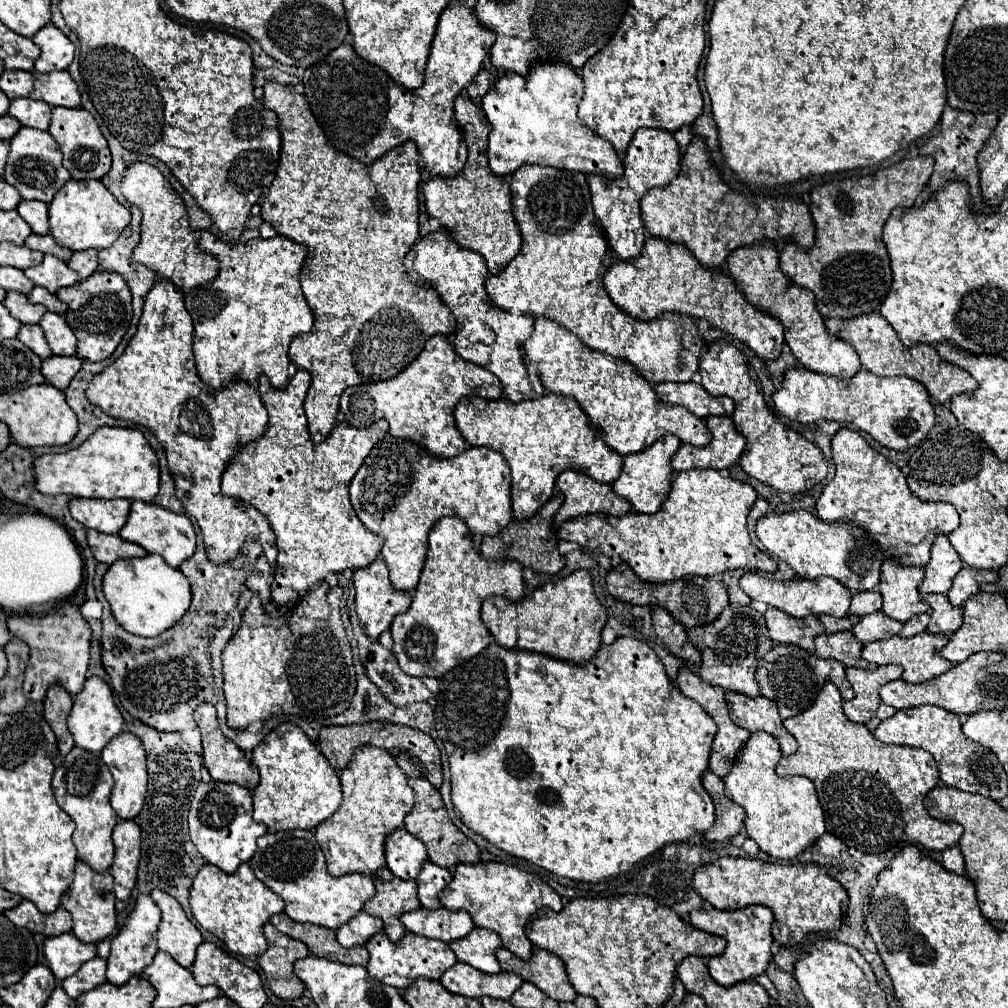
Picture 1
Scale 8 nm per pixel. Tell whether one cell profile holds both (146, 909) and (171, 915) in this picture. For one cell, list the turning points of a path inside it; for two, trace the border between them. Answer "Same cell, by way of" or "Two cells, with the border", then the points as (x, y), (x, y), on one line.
Two cells, with the border (150, 895), (161, 910), (161, 920), (157, 931), (159, 951)

